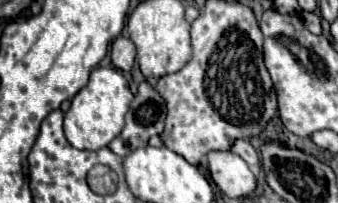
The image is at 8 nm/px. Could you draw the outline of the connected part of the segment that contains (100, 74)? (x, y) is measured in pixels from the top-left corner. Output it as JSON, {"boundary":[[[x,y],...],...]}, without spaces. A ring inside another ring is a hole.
{"boundary":[[[96,67],[90,73],[90,81],[86,87],[82,87],[76,97],[72,99],[72,105],[68,113],[64,115],[64,135],[76,149],[102,149],[108,147],[108,143],[120,135],[124,127],[124,115],[130,107],[132,91],[128,87],[128,81],[118,69],[112,67]]]}

